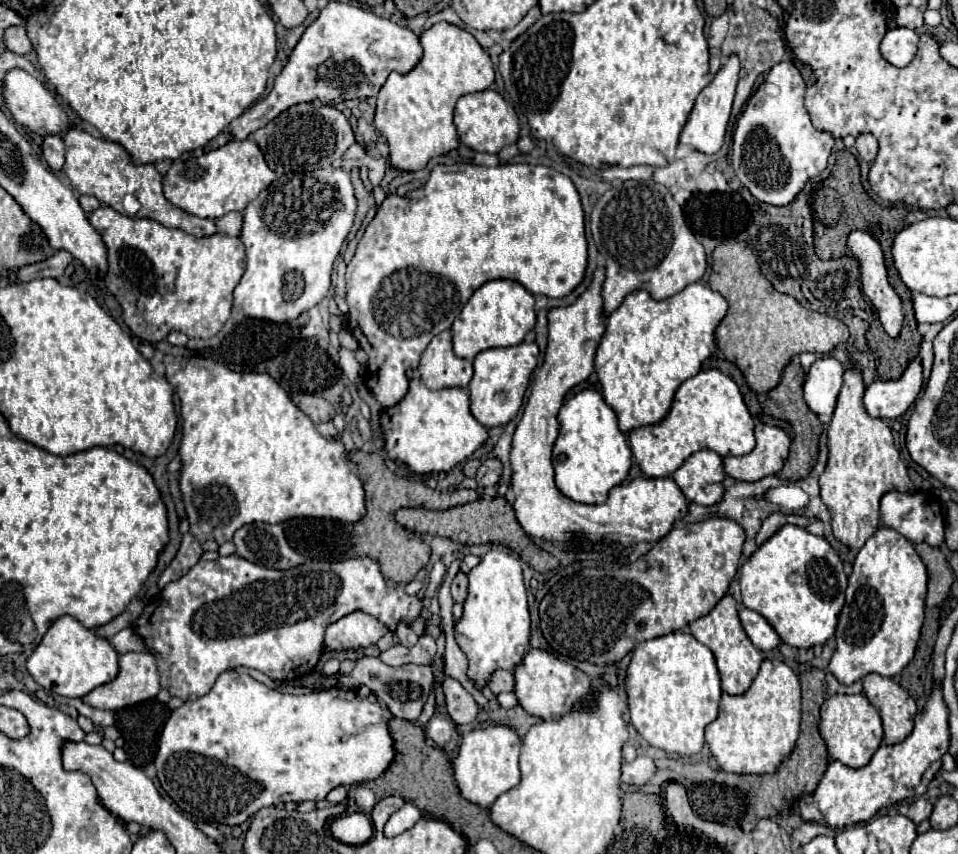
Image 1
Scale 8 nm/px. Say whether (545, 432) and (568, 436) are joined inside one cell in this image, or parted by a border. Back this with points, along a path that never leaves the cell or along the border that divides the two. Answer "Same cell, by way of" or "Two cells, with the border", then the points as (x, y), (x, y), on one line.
Two cells, with the border (565, 401), (559, 411), (560, 431), (552, 452), (555, 483), (559, 490)

